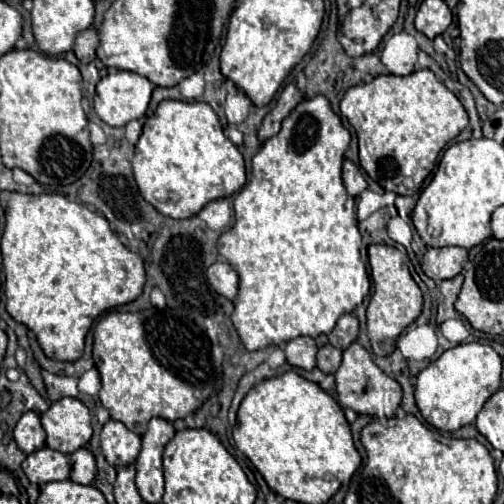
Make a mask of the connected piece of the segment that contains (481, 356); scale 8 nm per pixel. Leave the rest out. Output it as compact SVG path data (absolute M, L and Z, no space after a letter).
M461 343L447 349L417 375L415 401L423 419L445 433L473 423L485 401L501 387L501 369L503 361L491 345Z

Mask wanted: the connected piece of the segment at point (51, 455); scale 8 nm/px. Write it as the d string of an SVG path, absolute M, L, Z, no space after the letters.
M43 447L27 455L23 461L23 471L35 485L45 485L49 481L63 481L69 479L69 457L55 449Z

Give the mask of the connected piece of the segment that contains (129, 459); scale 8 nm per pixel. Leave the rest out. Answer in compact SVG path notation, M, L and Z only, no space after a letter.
M109 419L101 431L101 449L113 467L125 467L133 463L141 451L141 437L129 431L121 421Z

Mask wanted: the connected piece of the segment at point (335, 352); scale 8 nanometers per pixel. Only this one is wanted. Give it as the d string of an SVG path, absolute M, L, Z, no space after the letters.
M327 343L317 351L317 367L323 373L335 373L339 363L341 363L341 349L335 349L333 345Z

